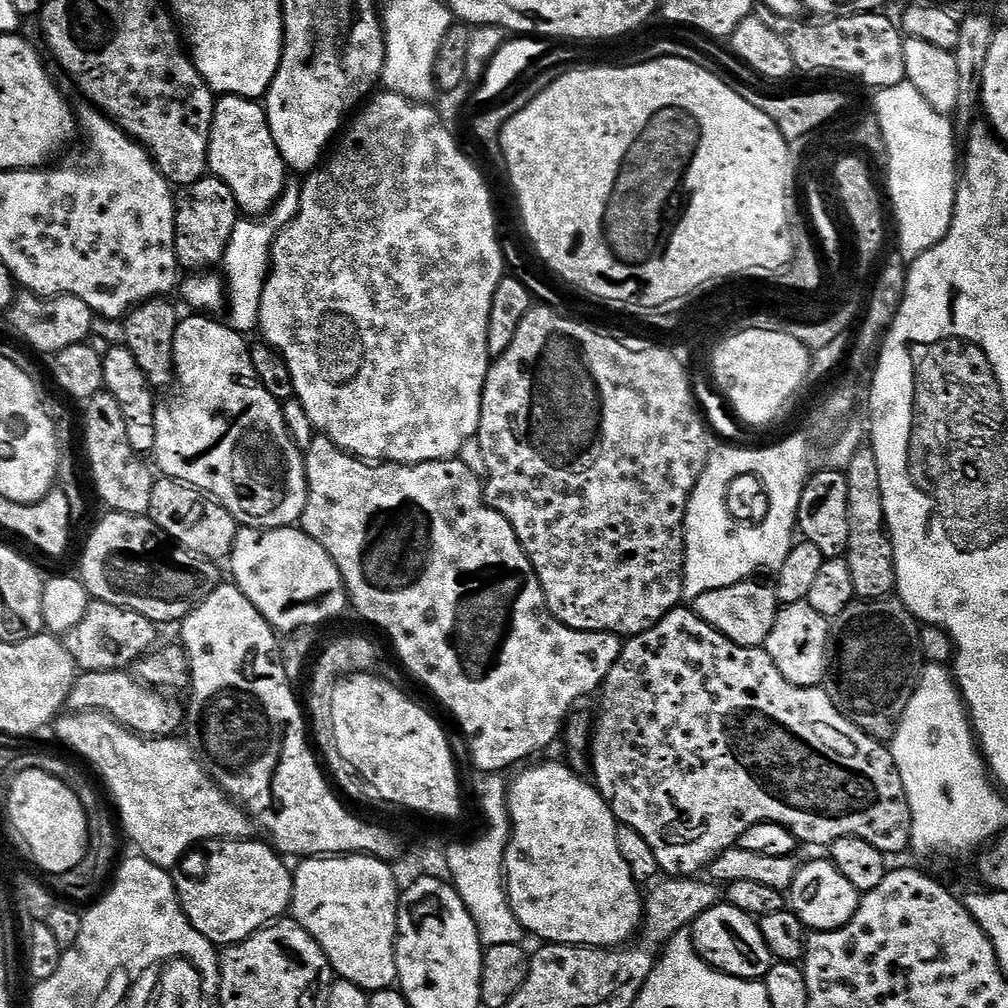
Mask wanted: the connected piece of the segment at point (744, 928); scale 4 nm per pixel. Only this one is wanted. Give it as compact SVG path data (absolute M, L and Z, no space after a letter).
M721 902L708 908L690 925L690 931L696 953L718 972L743 980L763 981L772 968L770 946L766 946L766 938L762 938L759 923L732 904Z

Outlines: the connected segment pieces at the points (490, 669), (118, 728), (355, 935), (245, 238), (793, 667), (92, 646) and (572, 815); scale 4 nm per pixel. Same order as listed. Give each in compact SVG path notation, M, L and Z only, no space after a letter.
M319 434L304 452L304 469L308 475L308 497L299 527L310 538L314 538L314 542L321 544L326 554L330 554L334 566L338 566L351 607L356 607L356 612L362 619L377 624L392 639L409 674L417 676L452 711L453 718L460 723L460 728L468 739L468 752L472 755L473 766L483 774L504 774L511 764L516 764L519 760L531 761L536 758L531 756L550 747L559 736L561 739L566 721L573 715L572 707L592 691L593 695L610 674L614 662L620 656L622 640L615 632L573 630L552 617L542 586L538 582L538 574L530 558L526 558L510 522L506 522L502 513L484 501L481 477L476 476L474 470L470 470L470 466L466 466L458 458L421 464L386 464L361 460L358 456L349 456L329 436Z
M73 712L61 714L54 721L56 736L68 748L73 748L86 763L92 764L91 771L104 779L103 787L112 791L116 799L116 808L120 811L120 820L128 831L128 836L137 844L139 855L154 866L165 870L172 867L203 840L219 842L222 840L247 840L253 835L252 817L223 792L208 775L207 767L192 753L192 748L180 738L153 738L139 736L124 728L112 716L104 712Z
M345 854L343 856L325 856L323 858L304 858L299 861L300 864L294 868L292 878L292 906L290 909L291 919L311 934L314 942L322 946L326 958L330 962L333 973L341 980L348 980L354 986L363 988L365 992L371 994L382 990L383 988L393 987L397 983L396 979L396 918L400 914L401 893L396 892L396 876L392 873L393 865L391 863L379 860L373 856L363 854Z
M289 182L284 186L284 193L272 207L271 212L259 218L240 218L234 226L234 234L230 234L230 246L226 246L226 254L222 265L226 277L226 316L231 327L241 334L255 333L260 322L260 303L262 290L268 281L268 273L272 263L272 243L283 228L288 227L292 217L300 208L300 184Z
M807 600L783 605L777 611L774 630L770 630L768 635L766 651L770 654L770 658L774 658L774 666L778 666L778 670L782 670L782 678L786 678L786 682L794 682L794 686L802 686L803 688L815 688L823 685L824 678L828 675L829 631L829 617L818 614L818 610L814 610L814 606L810 606Z
M92 600L82 622L78 622L78 626L74 626L74 630L67 632L62 639L80 672L118 672L131 669L135 660L153 651L157 643L156 632L157 625L142 614L110 602Z
M533 763L533 764L532 764L532 765L531 765L531 766L528 766L528 767L532 767L532 766L533 766L533 768L528 768L528 769L526 769L526 770L525 770L525 772L520 772L520 773L518 773L518 774L517 774L517 776L516 776L516 777L514 777L514 778L513 778L513 777L511 777L511 780L510 780L510 783L509 783L509 786L508 786L508 817L510 817L510 819L511 819L511 820L512 820L512 834L511 834L511 836L509 836L509 838L508 838L508 849L507 849L507 850L506 850L506 854L505 854L505 855L504 855L504 882L505 882L505 884L507 884L507 885L508 885L508 901L509 901L509 902L510 902L510 906L511 906L511 907L512 907L512 913L513 913L513 914L514 914L514 915L515 915L515 916L516 916L516 917L517 917L517 918L518 918L518 922L522 922L522 926L523 926L523 927L524 927L524 931L525 931L525 933L528 933L528 934L531 934L531 935L532 935L532 932L533 932L533 934L534 934L534 935L536 935L536 936L537 936L537 938L538 938L538 939L540 939L540 942L547 942L547 943L550 943L550 944L582 944L582 945L584 945L584 947L585 947L585 948L614 948L614 947L617 947L617 946L624 946L624 945L627 945L627 944L628 944L628 943L629 943L629 941L631 941L631 940L632 940L632 939L633 939L633 937L635 937L635 936L636 936L636 935L637 935L637 933L639 933L639 931L640 931L640 929L641 929L641 927L642 927L642 921L643 921L643 918L644 918L644 900L643 900L643 899L642 899L642 888L641 888L641 885L639 885L639 884L637 884L637 883L636 883L636 880L635 880L635 879L634 879L634 878L633 878L633 877L632 877L632 875L631 875L631 874L630 874L630 866L626 866L626 862L625 862L625 861L624 861L624 860L623 860L623 859L622 859L622 854L618 854L618 834L617 834L617 833L616 833L616 830L617 830L617 827L618 827L618 821L617 821L617 818L616 818L616 816L615 816L615 815L614 815L614 813L613 813L613 812L612 812L612 811L611 811L611 810L610 810L610 806L609 806L609 805L608 805L608 803L606 803L606 801L605 801L605 800L603 800L603 799L602 799L602 797L601 797L601 796L600 796L600 791L599 791L599 790L598 790L598 789L596 789L596 788L595 788L595 787L594 787L594 786L593 786L593 785L592 785L592 784L591 784L591 783L589 783L589 781L588 781L588 784L587 784L587 782L586 782L586 781L584 781L584 780L583 780L583 778L582 778L582 777L580 777L580 776L579 776L579 774L578 774L578 773L576 773L576 772L575 772L575 770L574 770L574 769L572 769L572 768L567 768L567 766L566 766L566 765L564 765L564 764L536 764L536 765L535 765L535 764L536 764L536 763Z

